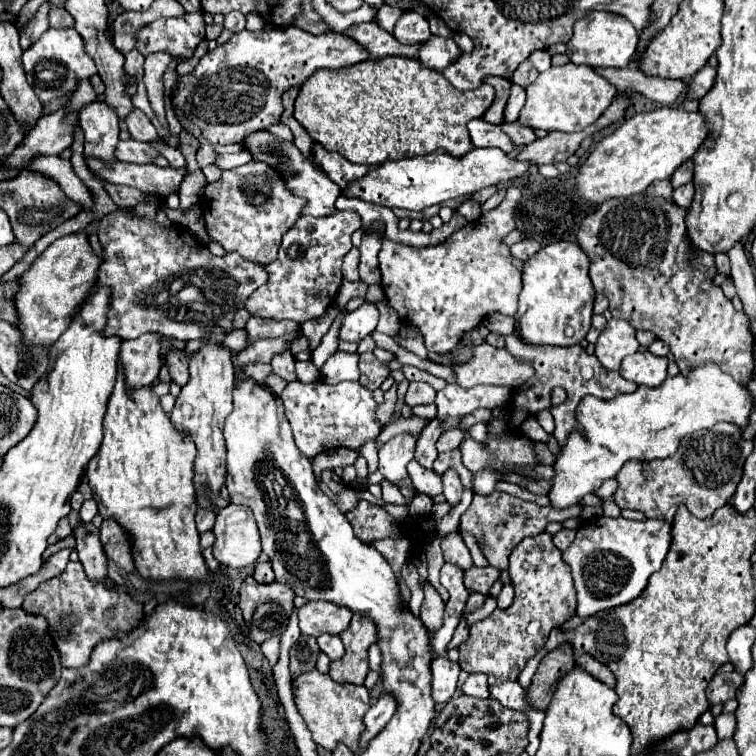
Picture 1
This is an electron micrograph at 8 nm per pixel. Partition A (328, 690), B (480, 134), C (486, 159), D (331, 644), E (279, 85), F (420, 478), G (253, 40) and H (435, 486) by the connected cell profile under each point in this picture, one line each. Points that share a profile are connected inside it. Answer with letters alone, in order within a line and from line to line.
A
B
C
D
E G
F H

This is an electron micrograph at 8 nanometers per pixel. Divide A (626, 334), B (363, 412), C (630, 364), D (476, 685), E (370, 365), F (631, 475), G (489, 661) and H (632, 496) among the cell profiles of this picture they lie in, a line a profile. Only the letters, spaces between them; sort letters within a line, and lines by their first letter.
A
B
C
D
E
F H
G

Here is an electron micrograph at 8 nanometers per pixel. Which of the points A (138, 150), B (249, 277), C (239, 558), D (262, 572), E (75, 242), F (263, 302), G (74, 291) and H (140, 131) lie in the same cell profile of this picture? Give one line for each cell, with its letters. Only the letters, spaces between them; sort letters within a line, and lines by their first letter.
A
B
C
D
E G
F
H

